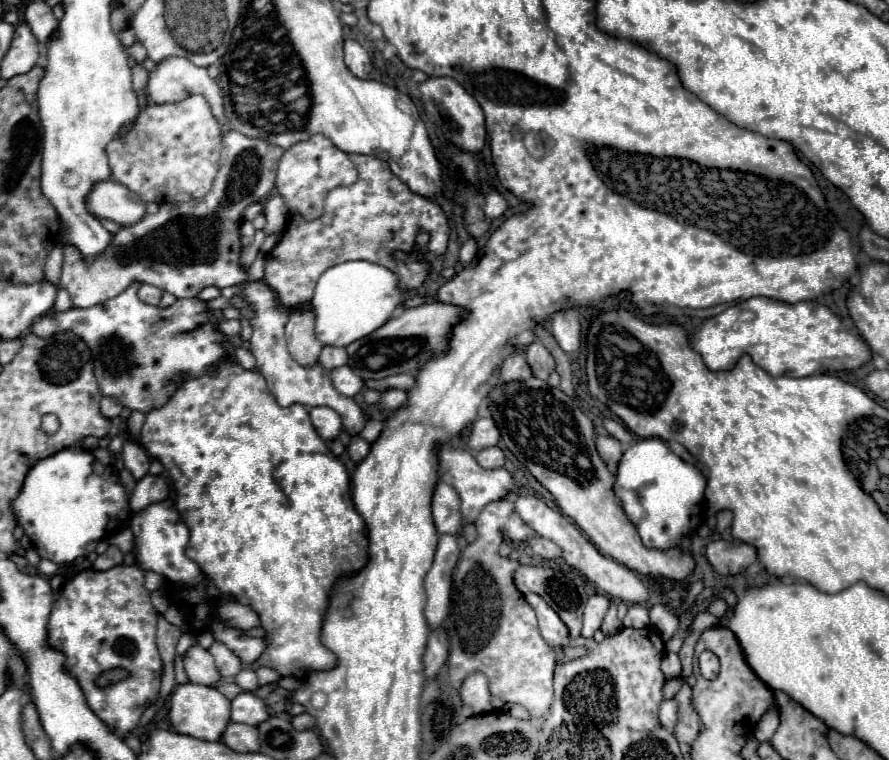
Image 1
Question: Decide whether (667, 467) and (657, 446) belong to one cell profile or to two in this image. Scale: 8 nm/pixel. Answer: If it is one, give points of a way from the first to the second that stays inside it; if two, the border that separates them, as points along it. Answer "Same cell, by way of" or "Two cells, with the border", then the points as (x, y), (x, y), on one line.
Same cell, by way of (661, 463)

